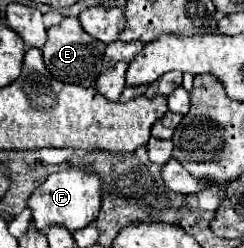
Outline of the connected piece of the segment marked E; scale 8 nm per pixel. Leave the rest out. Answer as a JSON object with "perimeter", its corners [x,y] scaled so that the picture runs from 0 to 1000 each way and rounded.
{"perimeter":[[[266,69],[242,101],[217,101],[193,117],[193,173],[168,206],[176,206],[184,270],[225,319],[258,335],[307,335],[332,351],[381,351],[389,319],[414,294],[430,181],[381,157],[373,141],[357,141],[316,69]]]}

